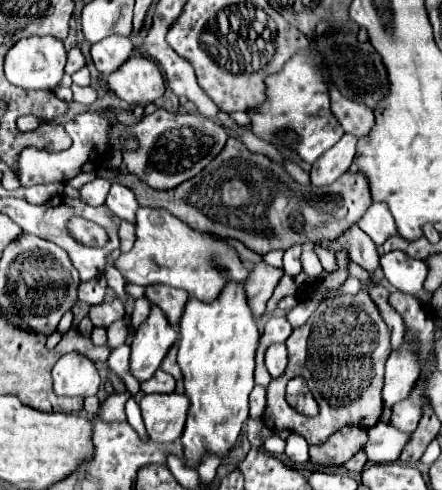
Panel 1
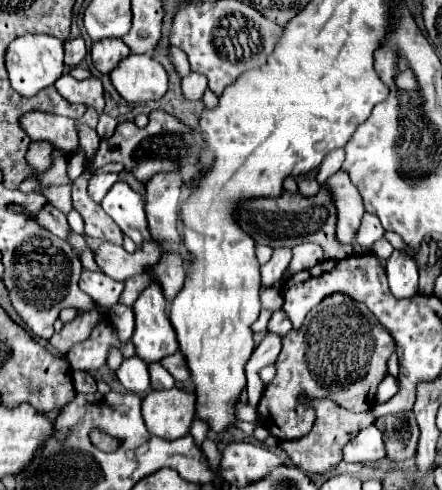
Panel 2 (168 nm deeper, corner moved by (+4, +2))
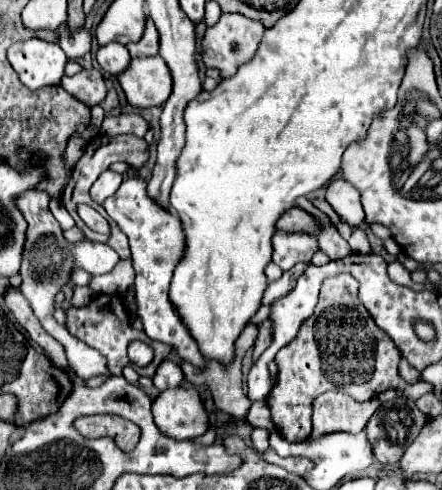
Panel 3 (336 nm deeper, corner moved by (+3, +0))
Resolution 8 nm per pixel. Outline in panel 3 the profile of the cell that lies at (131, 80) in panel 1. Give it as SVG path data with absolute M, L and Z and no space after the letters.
M159 55L131 59L117 81L133 107L159 107L171 95L169 67Z

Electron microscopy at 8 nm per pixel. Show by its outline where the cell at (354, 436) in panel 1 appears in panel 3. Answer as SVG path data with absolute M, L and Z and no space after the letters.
M327 391L313 401L313 433L307 441L313 441L325 433L359 433L377 409L377 399L357 403L339 391Z

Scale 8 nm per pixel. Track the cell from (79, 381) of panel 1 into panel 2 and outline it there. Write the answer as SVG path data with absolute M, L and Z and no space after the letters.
M74 371L72 381L74 381L74 387L76 387L78 393L94 393L96 391L96 381L94 381L94 377L90 373Z

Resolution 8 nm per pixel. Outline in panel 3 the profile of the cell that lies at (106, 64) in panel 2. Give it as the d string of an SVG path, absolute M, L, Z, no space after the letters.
M109 43L99 47L97 51L97 63L101 65L103 71L111 73L111 75L119 75L127 65L129 65L131 57L125 45L117 45L117 43Z

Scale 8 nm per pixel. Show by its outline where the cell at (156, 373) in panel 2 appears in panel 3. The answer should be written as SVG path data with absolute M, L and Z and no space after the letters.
M165 359L157 371L155 371L155 377L153 377L153 383L159 391L165 391L165 389L171 389L171 387L179 387L183 381L183 373L179 369L177 363Z

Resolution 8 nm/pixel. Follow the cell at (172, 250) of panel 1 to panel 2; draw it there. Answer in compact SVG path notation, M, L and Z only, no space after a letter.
M144 241L144 247L136 253L126 253L124 247L114 247L112 243L102 243L94 251L94 261L98 267L112 279L124 281L136 273L144 273L146 267L154 267L154 263L160 259L160 247L156 247L156 241Z

